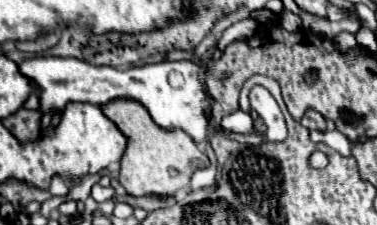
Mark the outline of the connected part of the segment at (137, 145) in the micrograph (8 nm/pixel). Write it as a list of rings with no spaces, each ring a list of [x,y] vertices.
[[[117,98],[101,106],[103,114],[121,130],[127,138],[127,148],[121,158],[119,182],[131,196],[173,196],[185,188],[197,168],[209,166],[209,158],[197,148],[197,144],[179,128],[161,128],[153,122],[149,112],[135,100]]]

